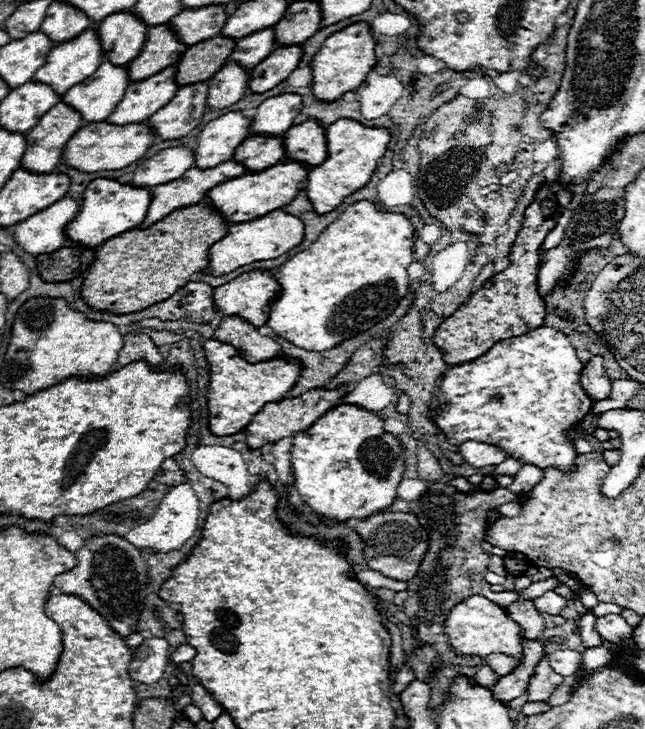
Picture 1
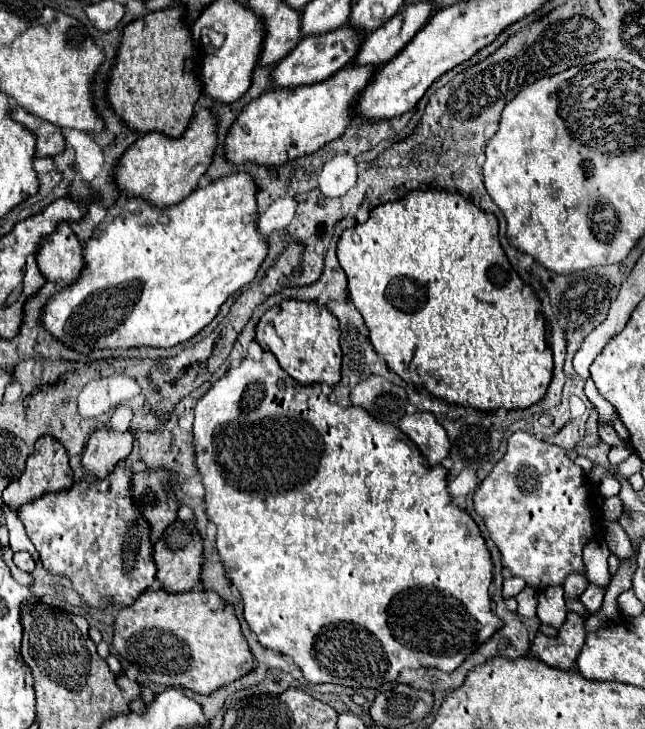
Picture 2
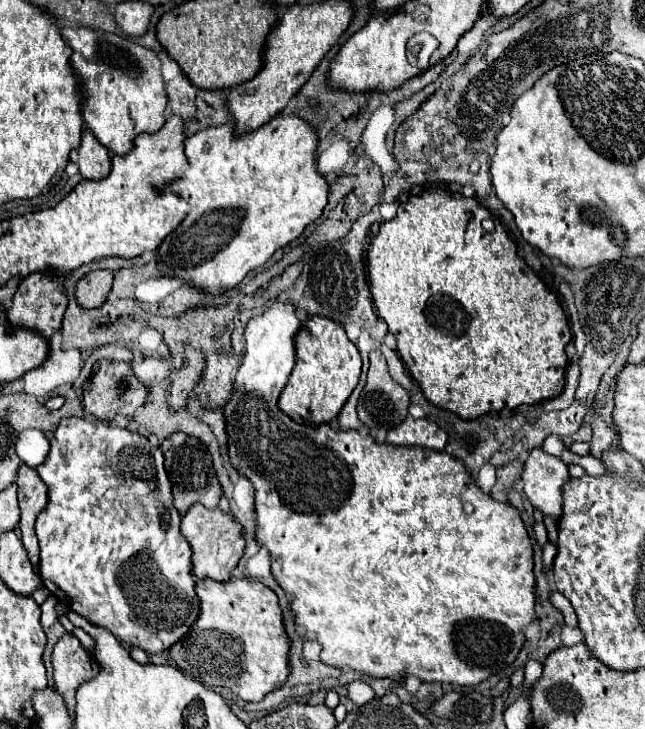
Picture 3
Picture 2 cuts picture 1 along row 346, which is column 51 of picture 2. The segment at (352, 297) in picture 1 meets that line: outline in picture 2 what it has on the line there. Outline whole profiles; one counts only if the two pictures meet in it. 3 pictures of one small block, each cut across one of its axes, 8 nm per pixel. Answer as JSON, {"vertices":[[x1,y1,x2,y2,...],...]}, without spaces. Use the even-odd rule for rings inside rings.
{"vertices":[[236,172,196,188,186,200,166,208,152,206,144,198,120,200,108,208,92,240,84,244,86,266,80,278,44,306,44,328,84,354,92,348,172,348,190,340,216,318,228,296,254,280,268,254,268,242,258,232,256,192,254,176]]}

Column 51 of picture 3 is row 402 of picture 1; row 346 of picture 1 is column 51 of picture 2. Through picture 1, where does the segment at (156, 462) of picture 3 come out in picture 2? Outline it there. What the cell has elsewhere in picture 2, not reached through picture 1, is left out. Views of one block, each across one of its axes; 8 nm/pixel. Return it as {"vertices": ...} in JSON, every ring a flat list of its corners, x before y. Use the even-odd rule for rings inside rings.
{"vertices":[[124,462,116,464,116,468,106,478,94,478,86,474,68,490,48,492,34,502,26,502,24,506,20,506,18,518,22,520,30,540,38,550,42,566,52,574,66,576,88,608,104,610,112,604,128,606,142,594,142,590,150,588,156,582,156,564,152,562,148,522,144,522,144,516,134,506,132,472]]}

